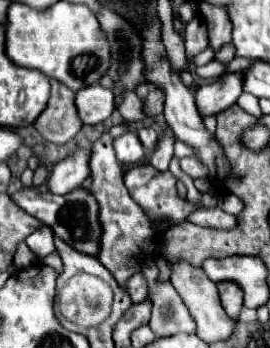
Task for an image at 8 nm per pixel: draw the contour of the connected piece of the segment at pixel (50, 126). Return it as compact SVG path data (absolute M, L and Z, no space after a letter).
M50 80L50 84L52 94L48 106L34 122L34 128L42 134L44 140L52 144L66 144L82 128L82 120L78 118L78 110L74 104L76 94L58 80Z

